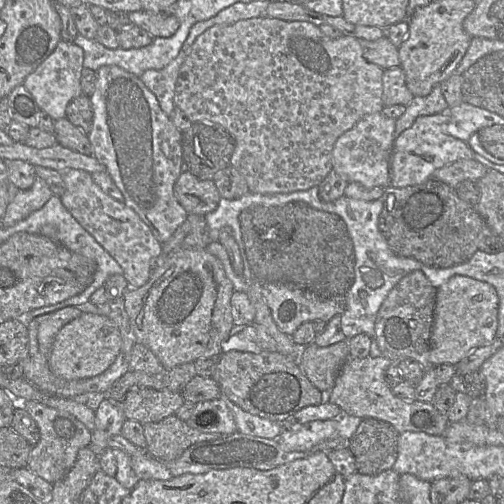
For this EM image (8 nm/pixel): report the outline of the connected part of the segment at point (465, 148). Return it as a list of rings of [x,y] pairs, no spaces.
[[[449,109],[438,114],[419,116],[412,126],[394,141],[391,157],[390,186],[402,188],[419,185],[430,179],[434,172],[459,160],[474,159],[468,142],[455,138],[447,132],[450,121]]]

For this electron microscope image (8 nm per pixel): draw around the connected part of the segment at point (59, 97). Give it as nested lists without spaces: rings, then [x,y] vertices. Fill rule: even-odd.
[[[61,39],[54,51],[23,81],[22,85],[34,97],[40,110],[47,113],[53,120],[65,118],[68,104],[74,98],[82,95],[83,61],[83,49]]]

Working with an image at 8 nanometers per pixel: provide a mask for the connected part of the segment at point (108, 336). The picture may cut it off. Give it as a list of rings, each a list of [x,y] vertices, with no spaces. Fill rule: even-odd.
[[[82,313],[56,334],[50,350],[48,365],[55,376],[65,380],[95,377],[114,363],[121,346],[120,331],[110,318],[98,314]]]

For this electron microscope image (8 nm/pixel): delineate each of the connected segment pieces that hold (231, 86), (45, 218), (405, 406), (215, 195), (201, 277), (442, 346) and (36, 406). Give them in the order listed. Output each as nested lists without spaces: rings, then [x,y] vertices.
[[[254,17],[239,20],[230,25],[215,25],[205,30],[193,43],[189,54],[181,65],[174,92],[174,104],[186,117],[195,122],[214,123],[225,128],[235,139],[235,148],[230,164],[245,178],[249,191],[257,194],[291,193],[308,190],[319,184],[333,170],[333,148],[337,139],[351,129],[364,116],[381,112],[385,107],[382,99],[384,70],[368,62],[357,38],[342,35],[333,39],[320,28],[306,21],[285,21],[270,17]]]
[[[53,195],[41,209],[33,212],[24,220],[21,220],[15,225],[11,226],[10,231],[14,232],[14,234],[20,232],[40,234],[41,229],[44,226],[54,226],[57,229],[56,242],[60,243],[74,253],[80,254],[95,261],[97,264],[97,269],[94,274],[93,282],[82,293],[60,303],[34,309],[29,313],[29,318],[54,312],[67,306],[84,304],[90,301],[92,294],[98,290],[110,276],[114,274],[123,274],[123,269],[118,262],[68,212],[68,210],[62,204],[60,196]]]
[[[385,357],[349,358],[341,367],[334,386],[327,393],[327,401],[338,405],[342,413],[351,417],[380,419],[391,424],[396,431],[423,432],[433,436],[443,436],[449,422],[432,403],[406,401],[396,397],[385,381],[385,372],[393,362]]]
[[[183,170],[174,184],[174,194],[188,214],[206,215],[214,211],[221,196],[213,180],[201,180]]]
[[[179,249],[161,258],[147,283],[139,288],[129,287],[123,298],[136,342],[148,347],[168,371],[198,359],[217,359],[221,355],[222,343],[234,326],[231,311],[233,292],[233,284],[227,278],[220,260],[207,249]]]
[[[455,275],[437,290],[429,361],[432,366],[456,365],[476,348],[492,343],[498,327],[499,298],[495,288],[469,276]]]
[[[33,400],[21,404],[35,420],[40,431],[40,439],[36,445],[32,446],[27,467],[39,477],[54,484],[73,467],[79,450],[89,446],[91,431],[68,412],[51,408]]]

